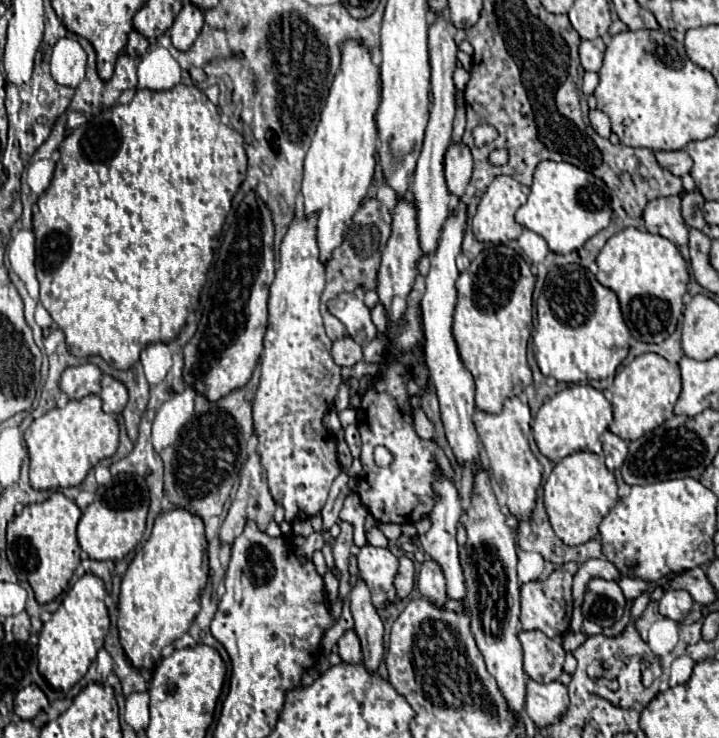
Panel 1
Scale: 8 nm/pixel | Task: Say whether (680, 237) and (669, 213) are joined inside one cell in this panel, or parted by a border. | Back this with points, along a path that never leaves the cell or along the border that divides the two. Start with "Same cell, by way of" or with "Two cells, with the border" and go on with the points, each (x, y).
Same cell, by way of (673, 225)

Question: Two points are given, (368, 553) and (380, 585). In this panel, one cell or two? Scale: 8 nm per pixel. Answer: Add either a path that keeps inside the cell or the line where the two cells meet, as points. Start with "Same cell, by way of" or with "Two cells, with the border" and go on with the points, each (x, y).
Same cell, by way of (366, 571)

